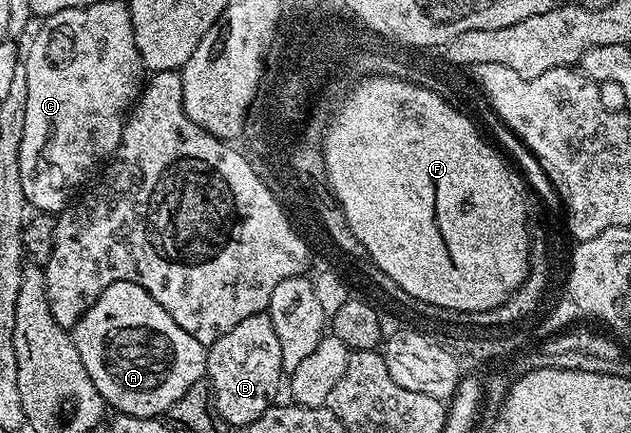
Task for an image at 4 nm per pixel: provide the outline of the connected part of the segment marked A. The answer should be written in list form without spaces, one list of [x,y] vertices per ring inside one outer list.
[[[114,282],[72,329],[82,366],[109,409],[126,416],[163,417],[208,371],[206,346],[186,334],[142,286]]]

